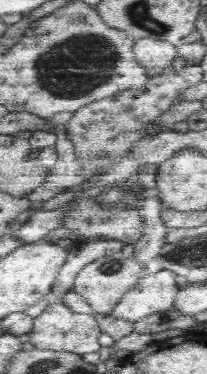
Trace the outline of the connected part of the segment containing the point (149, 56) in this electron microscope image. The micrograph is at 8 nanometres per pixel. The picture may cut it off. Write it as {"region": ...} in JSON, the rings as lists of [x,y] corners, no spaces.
{"region":[[[163,38],[136,39],[134,54],[143,66],[164,71],[168,71],[175,58],[180,56],[177,48]]]}

